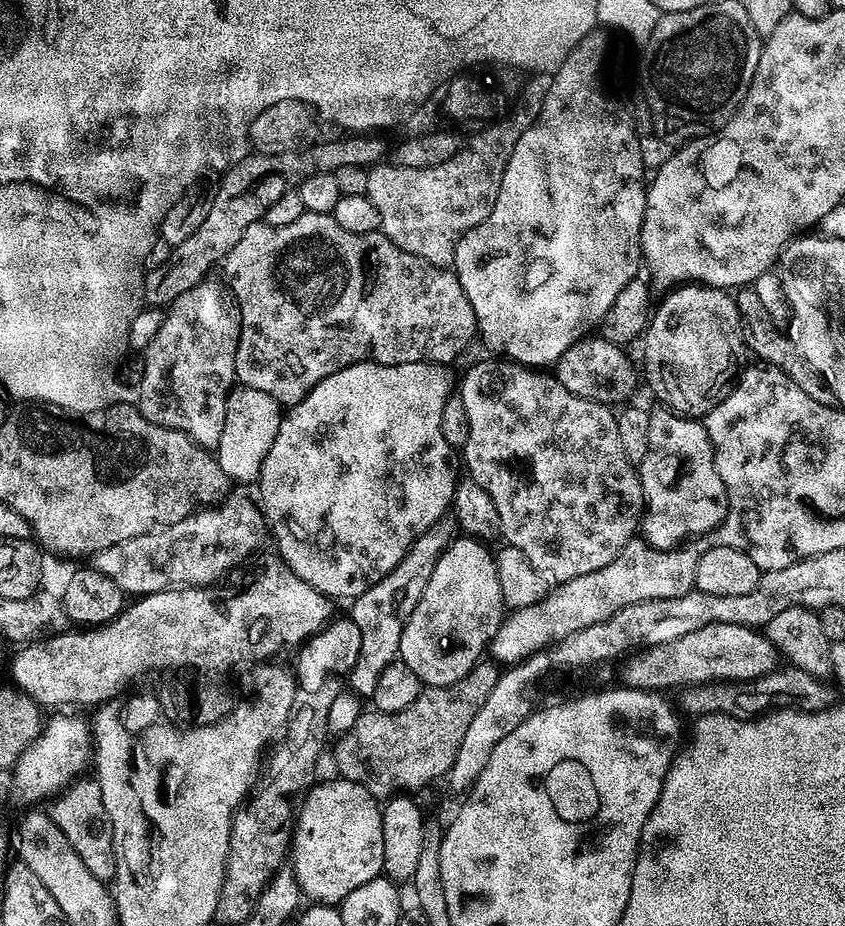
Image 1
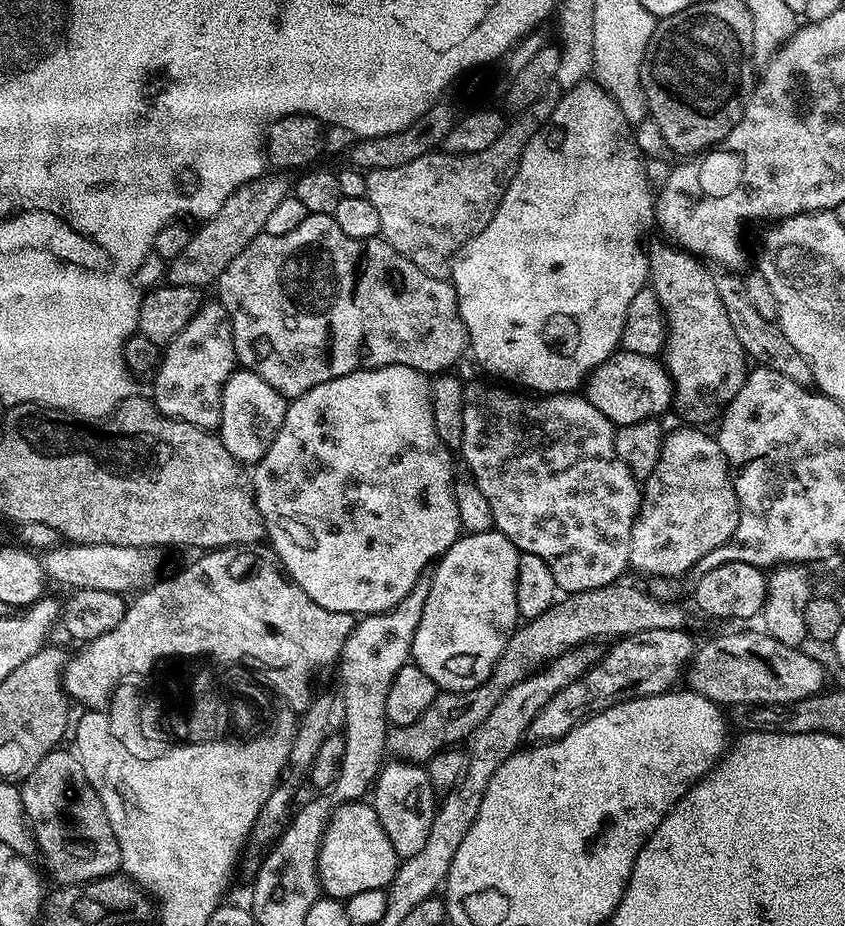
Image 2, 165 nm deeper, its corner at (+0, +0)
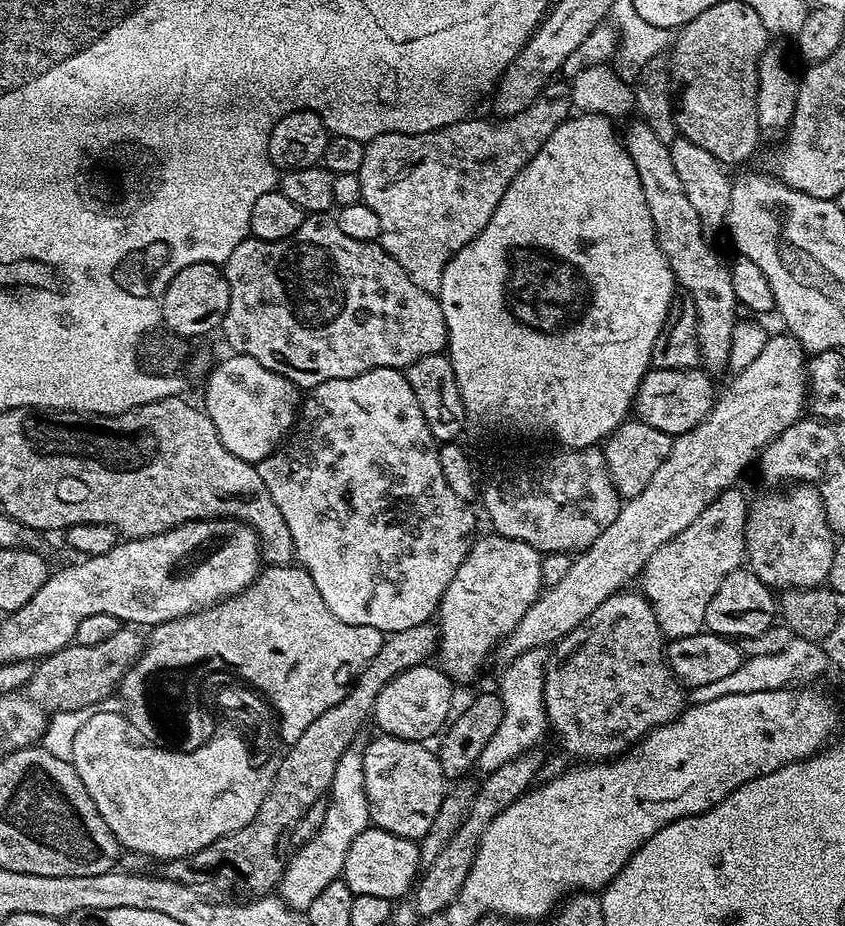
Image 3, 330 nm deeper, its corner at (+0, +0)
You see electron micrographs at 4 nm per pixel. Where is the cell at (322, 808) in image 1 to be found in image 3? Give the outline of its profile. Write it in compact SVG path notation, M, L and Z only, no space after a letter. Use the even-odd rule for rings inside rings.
M369 826L354 838L353 845L346 854L342 879L350 886L353 896L375 894L378 898L396 902L399 901L399 896L407 897L413 891L421 868L420 846L417 841Z

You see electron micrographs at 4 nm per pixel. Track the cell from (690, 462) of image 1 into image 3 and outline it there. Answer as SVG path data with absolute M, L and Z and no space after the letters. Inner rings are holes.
M733 486L714 498L714 502L710 502L710 506L706 506L682 534L658 546L640 572L638 584L641 584L642 595L651 602L660 628L669 641L705 631L704 619L710 598L718 594L718 586L722 586L726 574L745 563L744 539L750 500L738 489Z

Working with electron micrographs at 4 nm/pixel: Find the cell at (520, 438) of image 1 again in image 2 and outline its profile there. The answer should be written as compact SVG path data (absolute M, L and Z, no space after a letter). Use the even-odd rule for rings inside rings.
M464 384L462 453L472 481L490 502L495 531L510 538L517 552L538 554L550 566L561 593L585 592L617 583L630 568L630 534L640 513L642 488L626 462L618 458L616 428L583 395L521 394L504 388Z

